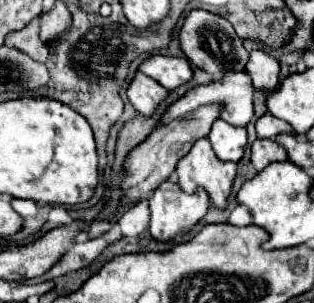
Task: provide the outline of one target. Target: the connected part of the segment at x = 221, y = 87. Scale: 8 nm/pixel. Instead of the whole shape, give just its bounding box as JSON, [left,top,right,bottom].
[161,71,253,127]

